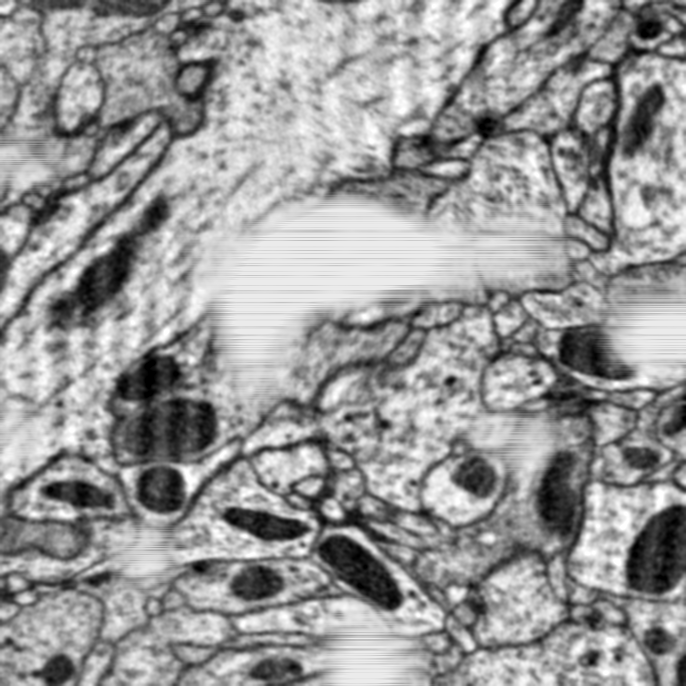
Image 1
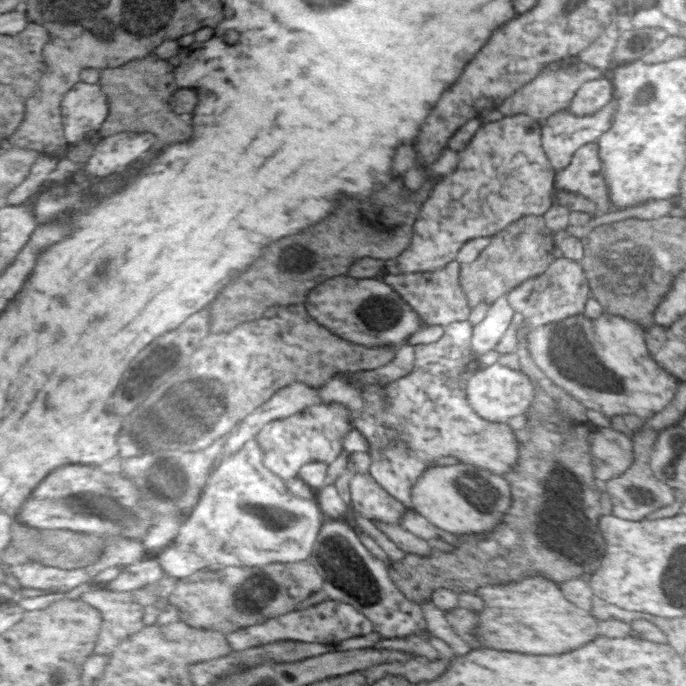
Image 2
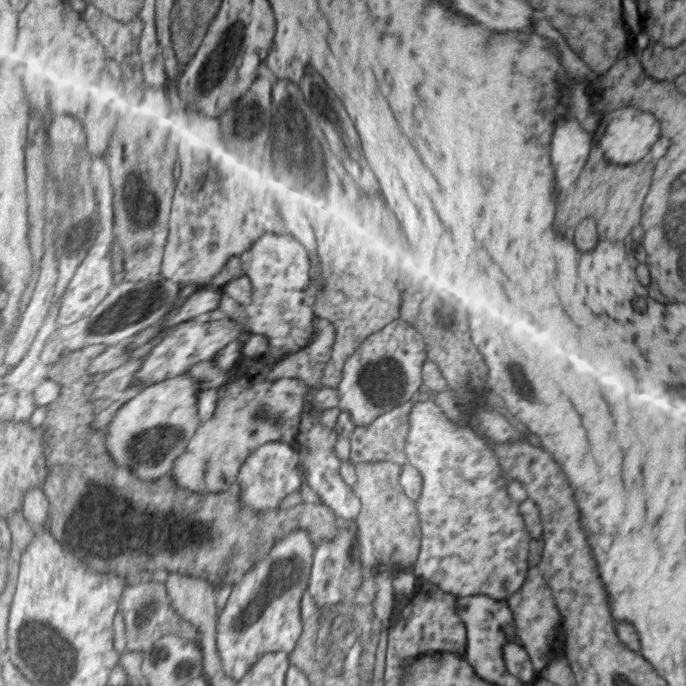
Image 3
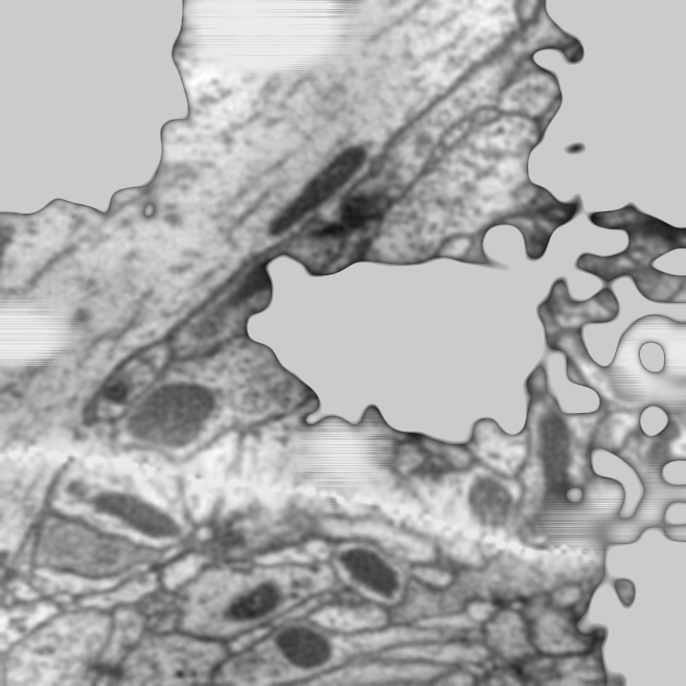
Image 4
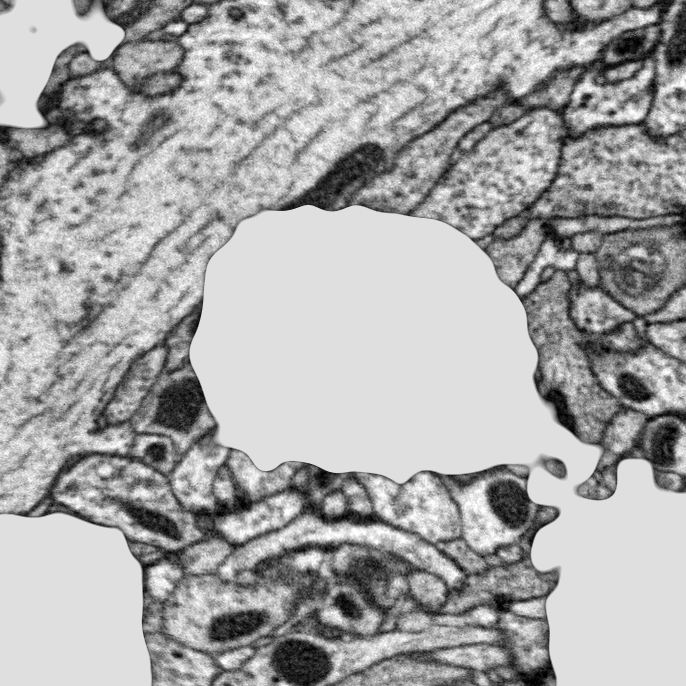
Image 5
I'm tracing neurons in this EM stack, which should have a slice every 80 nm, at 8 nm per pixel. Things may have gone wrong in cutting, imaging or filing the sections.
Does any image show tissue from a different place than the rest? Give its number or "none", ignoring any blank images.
none

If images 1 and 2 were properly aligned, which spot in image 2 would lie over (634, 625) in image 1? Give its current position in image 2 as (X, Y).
(674, 642)

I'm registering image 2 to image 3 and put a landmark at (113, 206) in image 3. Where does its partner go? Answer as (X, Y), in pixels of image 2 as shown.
(260, 623)

